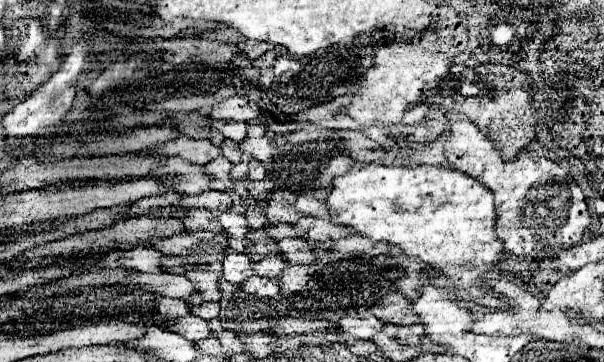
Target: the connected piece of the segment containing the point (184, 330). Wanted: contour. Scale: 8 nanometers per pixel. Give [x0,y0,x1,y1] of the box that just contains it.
[170,315,212,341]

